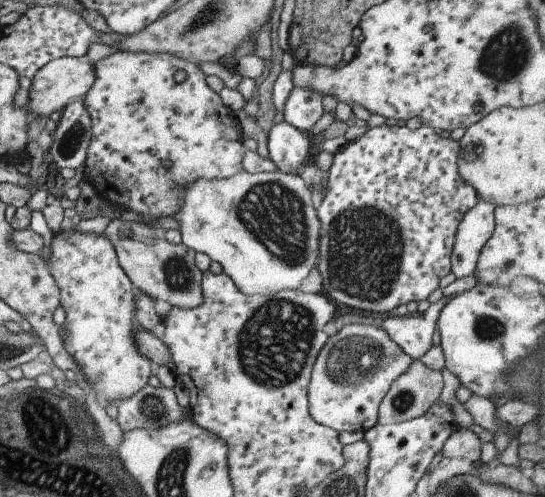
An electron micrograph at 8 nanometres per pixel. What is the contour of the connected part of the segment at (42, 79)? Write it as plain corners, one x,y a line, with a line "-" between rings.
62,57
46,63
33,77
29,89
29,103
25,109
34,117
49,117
54,111
61,111
68,103
83,99
95,81
91,61
81,61
76,57

